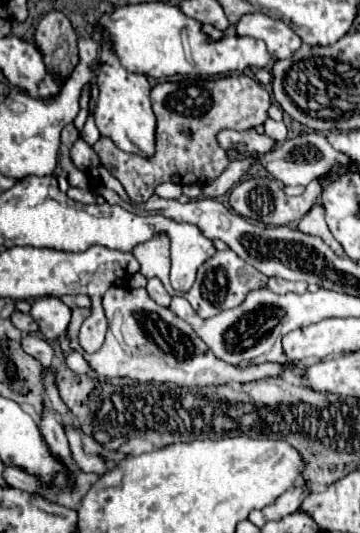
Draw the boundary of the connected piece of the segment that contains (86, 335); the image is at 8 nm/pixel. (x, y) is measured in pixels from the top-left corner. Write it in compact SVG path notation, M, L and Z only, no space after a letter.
M101 307L101 315L99 319L91 319L95 317L93 313L83 321L81 325L81 331L79 331L79 343L81 347L87 351L87 353L93 353L97 351L101 345L103 345L103 339L105 339L105 331L107 331L107 319L105 319L105 313L103 313L103 307Z

